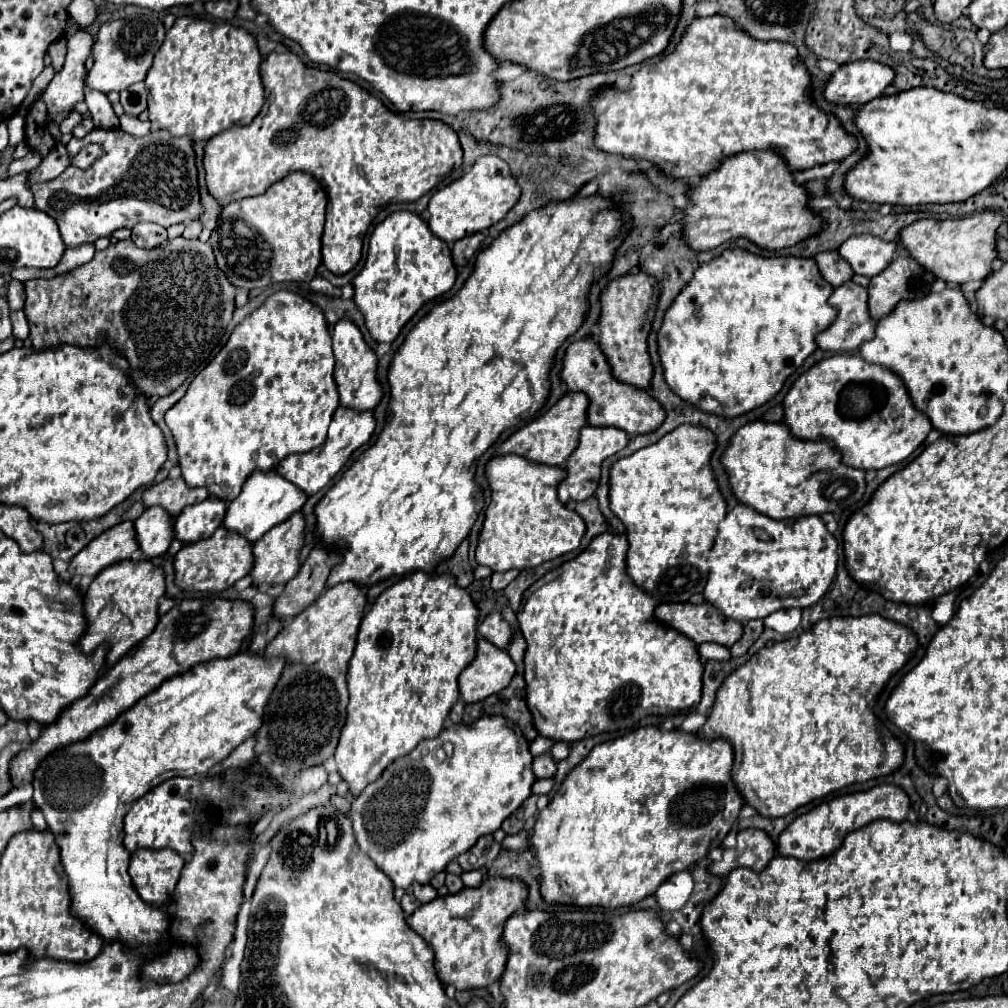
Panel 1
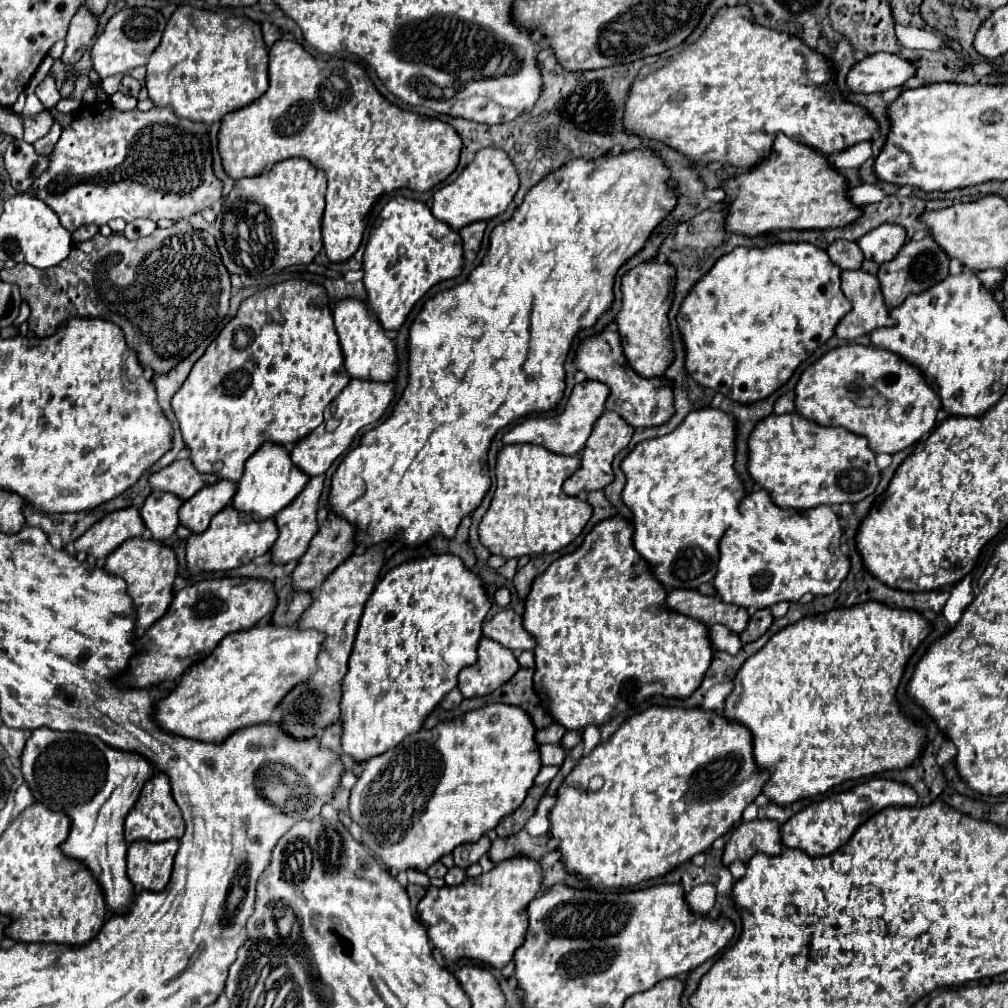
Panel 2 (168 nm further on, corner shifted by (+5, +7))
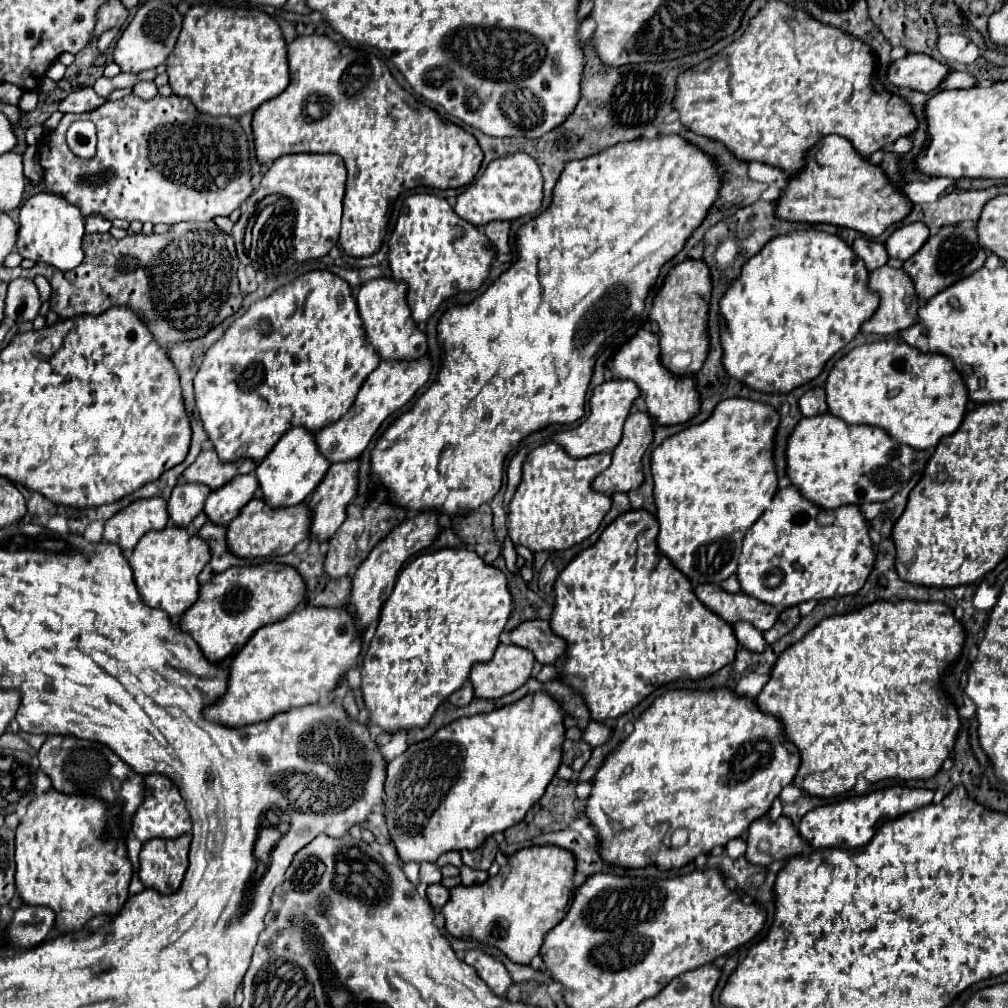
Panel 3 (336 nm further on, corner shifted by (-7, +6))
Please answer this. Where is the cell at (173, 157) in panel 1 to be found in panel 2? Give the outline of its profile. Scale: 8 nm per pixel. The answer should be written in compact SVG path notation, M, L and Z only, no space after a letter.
M100 101L100 103L92 103L92 105L84 105L72 119L72 123L68 127L62 127L62 135L58 139L58 143L54 145L52 153L48 155L48 169L32 183L32 189L36 191L36 195L52 209L56 211L56 215L60 217L60 223L68 229L68 231L74 231L82 225L90 225L90 223L96 223L96 225L106 225L110 219L116 219L116 217L122 217L126 223L134 221L134 219L152 219L152 221L158 221L158 219L172 219L172 221L178 221L178 219L188 219L190 215L194 213L200 213L208 207L212 207L214 201L222 199L222 181L214 175L212 171L212 145L210 145L210 135L208 135L208 125L202 125L202 123L194 123L194 121L186 121L186 119L180 119L180 117L174 117L174 111L170 109L162 109L162 107L152 107L150 111L138 111L138 109L132 109L130 113L120 113L120 109L114 109L114 105L110 105L110 101Z

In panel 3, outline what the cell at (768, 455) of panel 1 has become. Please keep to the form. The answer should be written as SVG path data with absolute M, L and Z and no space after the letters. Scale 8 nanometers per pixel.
M820 414L812 418L802 418L786 442L786 476L800 490L800 494L812 504L832 510L844 504L864 504L864 502L886 502L900 488L900 480L908 480L908 466L912 462L914 450L900 442L892 442L890 436L876 426L850 426L832 414Z

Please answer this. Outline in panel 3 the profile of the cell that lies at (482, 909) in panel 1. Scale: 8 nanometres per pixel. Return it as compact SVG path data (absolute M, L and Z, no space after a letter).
M530 846L508 856L506 866L494 878L488 878L478 886L456 886L450 890L448 902L442 906L442 916L446 920L446 932L454 938L476 940L480 944L496 946L502 954L506 954L516 964L530 964L530 960L538 954L544 934L556 926L558 920L568 912L568 906L574 896L572 876L574 876L574 856L558 846Z

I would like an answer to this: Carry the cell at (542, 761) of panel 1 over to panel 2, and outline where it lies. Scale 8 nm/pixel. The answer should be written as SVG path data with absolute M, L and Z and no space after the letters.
M542 745L542 765L562 765L566 759L566 749L562 745Z

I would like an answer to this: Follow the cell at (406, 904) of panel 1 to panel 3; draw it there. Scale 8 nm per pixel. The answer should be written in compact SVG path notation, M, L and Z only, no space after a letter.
M432 884L432 886L428 886L428 890L426 890L426 898L428 898L428 902L432 904L434 910L440 910L440 908L446 904L448 896L450 896L450 890L444 888L442 884Z

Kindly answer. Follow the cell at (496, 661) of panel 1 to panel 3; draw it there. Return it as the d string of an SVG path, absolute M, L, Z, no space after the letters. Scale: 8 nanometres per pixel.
M500 644L490 662L472 666L470 682L474 686L476 698L500 698L518 690L532 674L534 654L530 650Z

